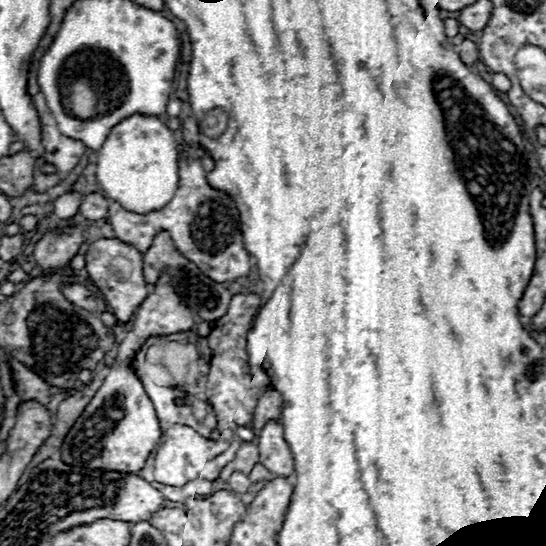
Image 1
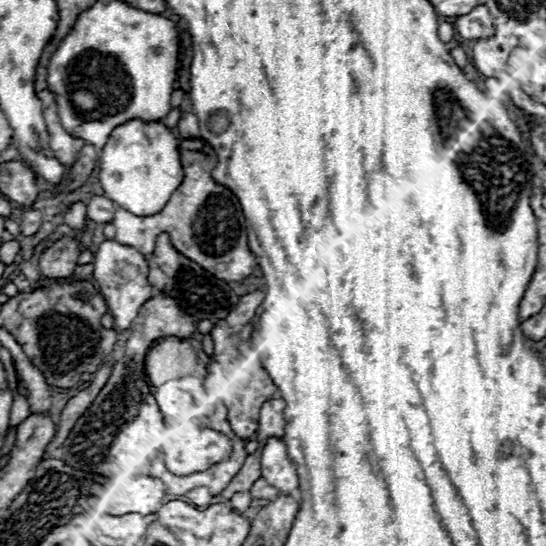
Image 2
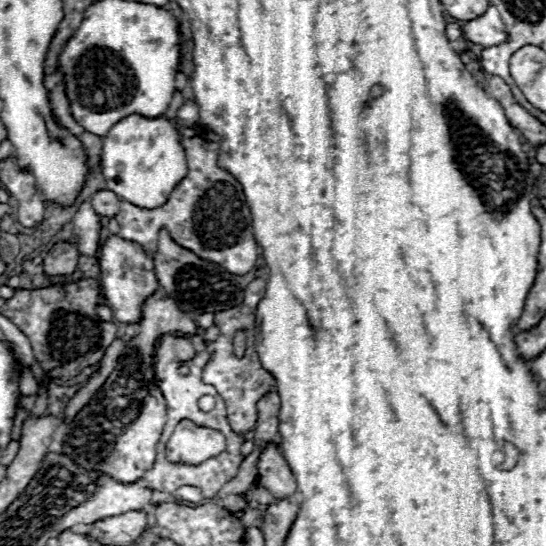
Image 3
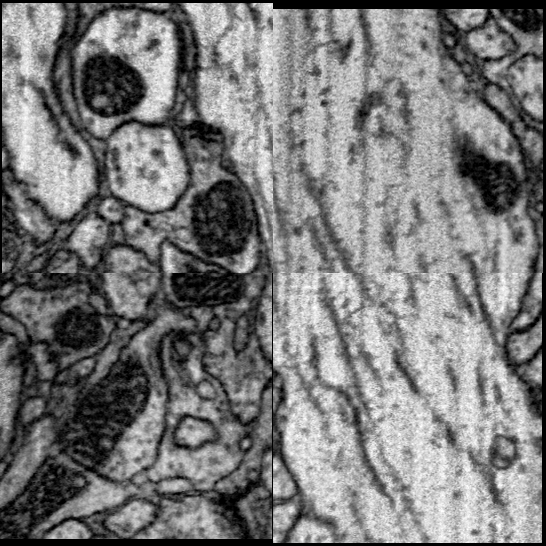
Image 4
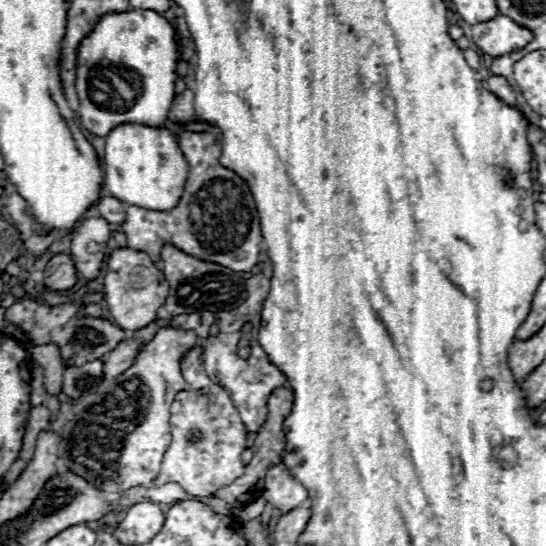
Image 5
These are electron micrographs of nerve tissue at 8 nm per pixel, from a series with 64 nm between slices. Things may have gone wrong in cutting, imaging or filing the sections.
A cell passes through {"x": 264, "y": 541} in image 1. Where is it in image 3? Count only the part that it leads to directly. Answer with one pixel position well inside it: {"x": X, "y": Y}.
{"x": 278, "y": 518}

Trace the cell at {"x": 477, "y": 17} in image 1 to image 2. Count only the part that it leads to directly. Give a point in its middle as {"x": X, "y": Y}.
{"x": 478, "y": 24}

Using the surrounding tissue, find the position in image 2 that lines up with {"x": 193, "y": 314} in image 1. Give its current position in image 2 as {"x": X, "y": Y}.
{"x": 195, "y": 315}

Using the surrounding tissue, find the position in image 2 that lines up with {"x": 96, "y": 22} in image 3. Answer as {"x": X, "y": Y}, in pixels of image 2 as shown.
{"x": 95, "y": 31}

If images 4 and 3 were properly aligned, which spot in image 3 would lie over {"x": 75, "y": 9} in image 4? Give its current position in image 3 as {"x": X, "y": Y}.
{"x": 73, "y": 6}

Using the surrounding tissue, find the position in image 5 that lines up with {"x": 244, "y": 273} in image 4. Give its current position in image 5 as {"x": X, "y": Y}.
{"x": 246, "y": 280}

